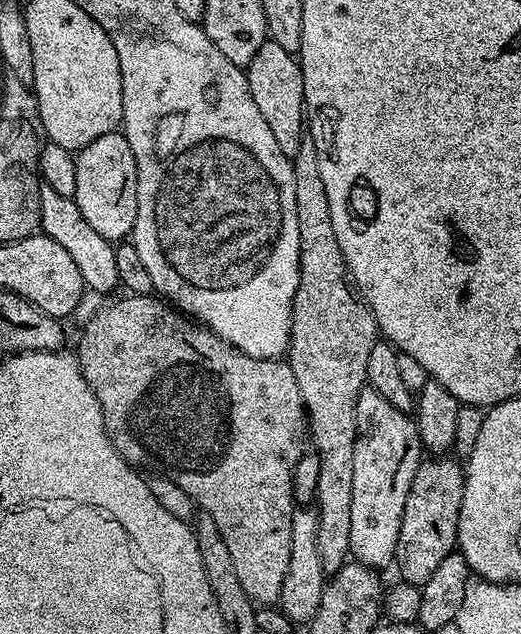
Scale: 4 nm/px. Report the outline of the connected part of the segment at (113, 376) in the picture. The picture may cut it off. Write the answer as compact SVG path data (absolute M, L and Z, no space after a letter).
M123 295L123 300L115 304L102 306L85 321L82 337L78 340L78 365L88 382L92 386L92 394L96 394L96 402L100 402L100 410L104 414L104 426L112 446L125 458L127 462L151 473L167 476L180 490L190 495L195 505L205 515L216 522L220 534L224 534L224 542L232 553L232 562L236 565L236 575L240 578L240 586L250 599L258 606L277 605L280 590L284 586L284 574L288 574L288 558L292 550L292 514L296 507L294 501L294 471L302 460L302 451L308 448L308 421L306 407L300 394L300 386L296 386L296 374L292 374L289 363L285 359L257 360L244 354L238 348L232 347L227 340L222 340L209 328L187 318L183 313L175 310L169 303L163 302L157 295L132 296Z

